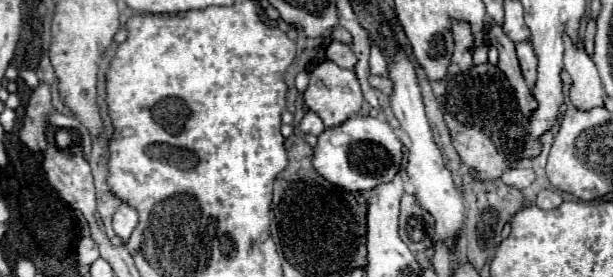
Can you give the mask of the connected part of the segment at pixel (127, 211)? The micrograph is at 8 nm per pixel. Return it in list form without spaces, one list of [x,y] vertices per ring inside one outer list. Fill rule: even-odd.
[[[120,205],[116,215],[114,215],[114,221],[112,221],[112,227],[116,231],[116,235],[122,239],[122,241],[128,241],[130,233],[134,231],[134,227],[138,225],[138,213],[128,207],[128,205]]]

